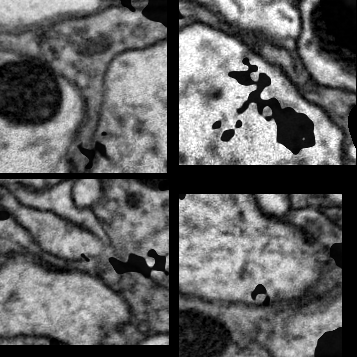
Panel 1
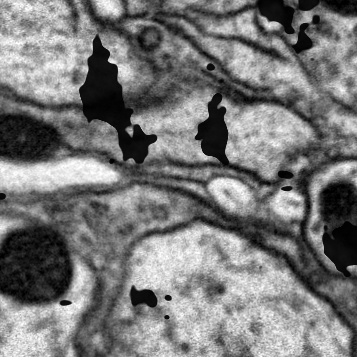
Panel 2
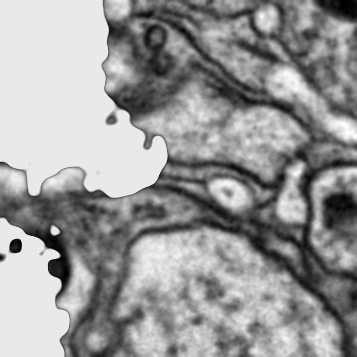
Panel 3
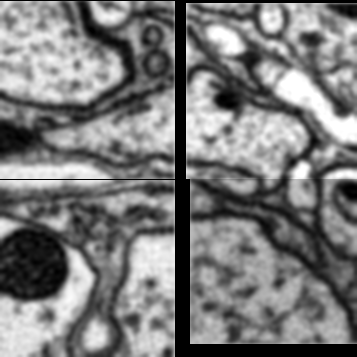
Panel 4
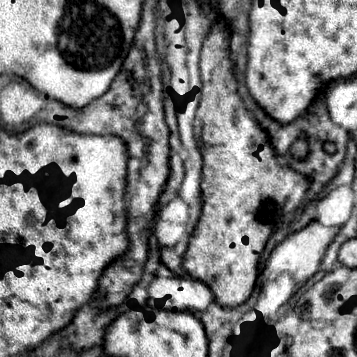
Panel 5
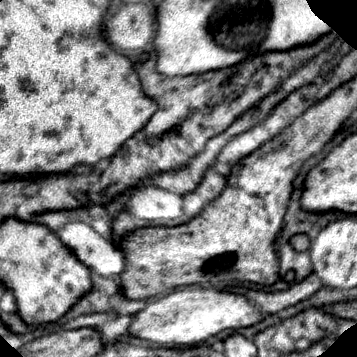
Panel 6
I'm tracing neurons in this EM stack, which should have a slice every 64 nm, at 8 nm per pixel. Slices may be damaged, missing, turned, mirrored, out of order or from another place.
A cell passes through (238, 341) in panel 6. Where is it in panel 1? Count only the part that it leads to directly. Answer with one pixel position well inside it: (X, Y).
(87, 192)

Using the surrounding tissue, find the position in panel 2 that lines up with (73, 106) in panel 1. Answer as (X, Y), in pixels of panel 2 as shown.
(82, 288)

